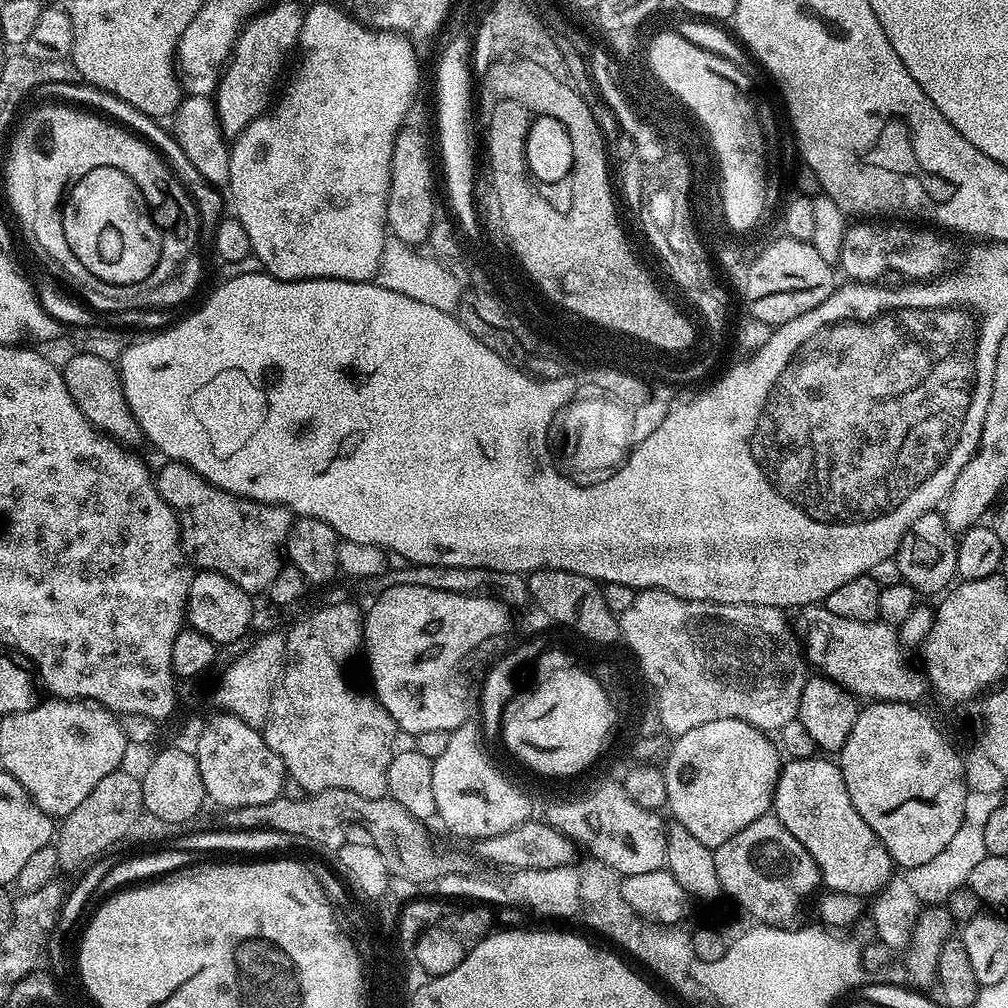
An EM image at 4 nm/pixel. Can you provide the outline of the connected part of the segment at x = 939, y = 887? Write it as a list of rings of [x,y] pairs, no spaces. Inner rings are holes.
[[[969,790],[965,805],[963,806],[962,823],[958,826],[957,833],[950,838],[950,843],[935,858],[924,862],[920,866],[909,868],[905,876],[914,896],[926,906],[940,906],[949,901],[956,891],[967,885],[969,874],[988,854],[986,850],[986,838],[983,831],[986,830],[987,819],[990,818],[992,810],[1004,803],[1001,791],[980,792]]]

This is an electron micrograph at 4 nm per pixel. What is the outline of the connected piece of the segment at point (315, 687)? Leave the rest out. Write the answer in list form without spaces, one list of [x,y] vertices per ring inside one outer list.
[[[328,604],[310,613],[305,620],[298,621],[292,633],[287,633],[286,639],[286,667],[272,694],[272,709],[262,729],[266,746],[282,758],[284,771],[291,783],[293,780],[300,787],[297,789],[305,793],[337,788],[354,790],[354,794],[362,794],[362,798],[385,799],[388,796],[386,770],[390,770],[394,755],[392,732],[397,731],[397,726],[375,695],[359,692],[348,681],[348,663],[355,652],[357,655],[361,651],[364,639],[362,608],[356,604]]]

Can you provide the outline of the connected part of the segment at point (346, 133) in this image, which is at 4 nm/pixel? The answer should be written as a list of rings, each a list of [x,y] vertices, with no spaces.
[[[316,4],[311,9],[305,11],[304,21],[302,22],[302,30],[300,31],[299,51],[304,51],[300,56],[300,69],[292,76],[292,81],[288,84],[288,89],[284,92],[284,97],[275,101],[274,107],[265,112],[263,116],[254,118],[254,122],[250,122],[250,126],[246,126],[246,130],[242,130],[240,135],[235,137],[230,144],[230,174],[228,175],[228,183],[226,185],[227,195],[230,197],[230,208],[237,220],[242,222],[242,226],[246,230],[246,234],[250,234],[250,246],[252,247],[252,256],[260,259],[259,267],[267,272],[270,276],[276,276],[280,280],[367,280],[371,281],[375,277],[380,259],[382,258],[382,250],[384,249],[384,241],[386,239],[386,202],[388,201],[388,187],[390,186],[390,162],[392,161],[391,151],[384,152],[368,152],[368,124],[396,124],[400,126],[405,123],[404,120],[408,116],[408,111],[412,108],[412,99],[416,96],[416,87],[420,84],[420,64],[416,61],[416,52],[413,41],[407,36],[400,35],[399,32],[381,32],[378,28],[370,28],[366,24],[361,24],[355,16],[344,11],[343,8],[332,4]]]

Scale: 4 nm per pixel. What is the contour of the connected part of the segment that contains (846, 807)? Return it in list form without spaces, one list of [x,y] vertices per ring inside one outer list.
[[[814,755],[805,760],[788,760],[781,767],[772,799],[774,815],[802,846],[806,846],[818,866],[825,889],[872,898],[894,875],[892,856],[874,830],[866,826],[862,814],[854,810],[839,763],[832,761],[831,764],[828,760],[831,759]]]

